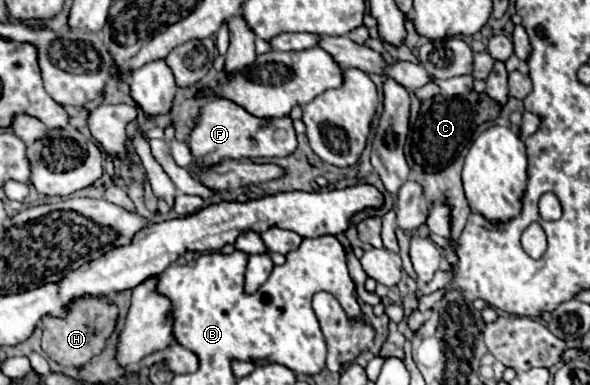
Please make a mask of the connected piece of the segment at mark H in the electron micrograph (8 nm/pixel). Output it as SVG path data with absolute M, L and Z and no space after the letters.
M83 296L83 300L75 300L75 304L71 304L71 312L67 312L67 316L63 318L43 316L41 348L59 366L83 368L91 358L103 352L107 338L115 330L117 318L119 318L119 308L113 302L95 300L95 296Z

